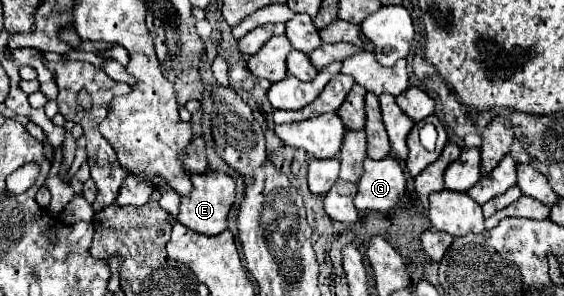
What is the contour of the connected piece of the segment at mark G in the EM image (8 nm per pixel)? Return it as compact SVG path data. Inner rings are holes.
M394 157L380 161L364 159L364 173L358 181L354 205L358 211L390 211L406 191L406 179Z

